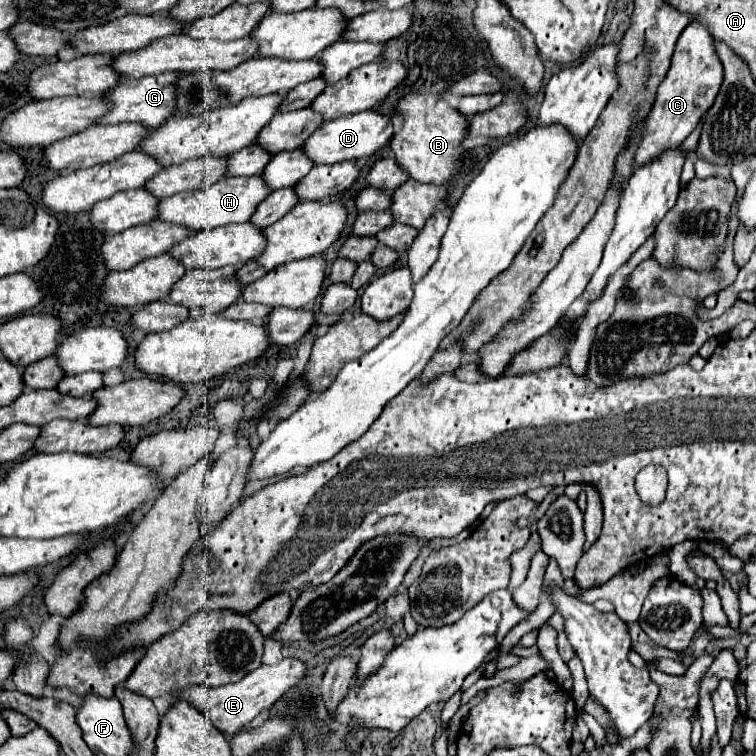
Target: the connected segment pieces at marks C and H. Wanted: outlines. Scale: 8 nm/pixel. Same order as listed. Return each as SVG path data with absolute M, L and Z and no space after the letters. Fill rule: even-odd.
M692 21L692 25L684 29L684 33L676 43L672 65L666 79L658 85L656 101L646 117L644 133L640 135L638 149L632 159L632 171L656 161L662 153L680 147L680 143L696 129L700 117L704 115L704 111L708 111L708 107L716 99L722 79L724 79L724 69L720 59L716 57L712 35L706 31L702 23Z
M260 175L252 177L228 177L224 181L218 181L216 185L194 189L194 191L182 191L172 197L164 197L160 201L160 221L184 225L192 231L204 231L214 229L220 225L230 223L246 223L254 215L256 207L272 193L272 189L266 185L266 181Z

